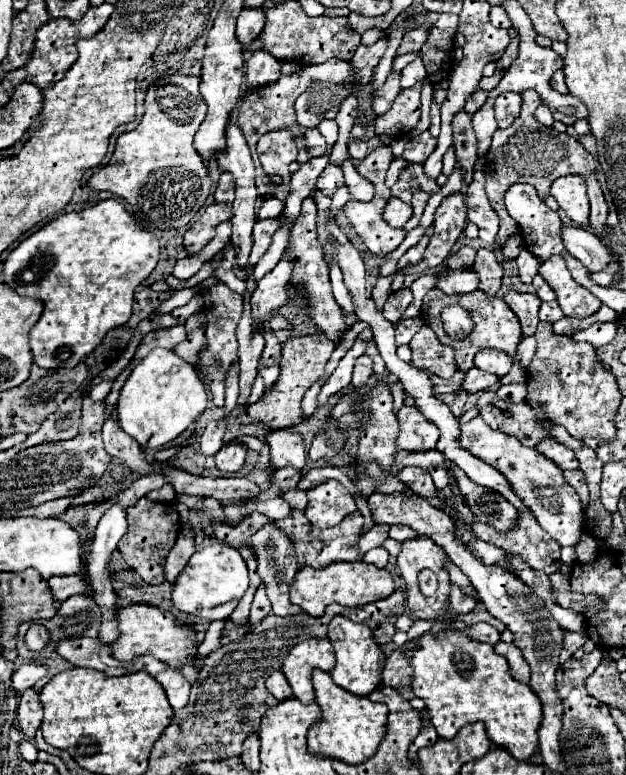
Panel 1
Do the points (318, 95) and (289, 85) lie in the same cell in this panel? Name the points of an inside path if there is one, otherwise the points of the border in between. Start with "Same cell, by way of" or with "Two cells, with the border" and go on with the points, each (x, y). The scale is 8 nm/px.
Two cells, with the border (303, 130), (303, 127), (298, 123), (294, 107), (297, 98), (304, 94), (312, 85), (316, 85), (316, 83), (347, 84)

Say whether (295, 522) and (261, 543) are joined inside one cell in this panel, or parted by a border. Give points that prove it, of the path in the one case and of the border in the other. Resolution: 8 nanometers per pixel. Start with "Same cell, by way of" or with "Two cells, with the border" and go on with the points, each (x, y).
Two cells, with the border (272, 523), (278, 529), (281, 529), (281, 532), (284, 532), (285, 536), (288, 536), (289, 540), (293, 542), (297, 564), (302, 567)

